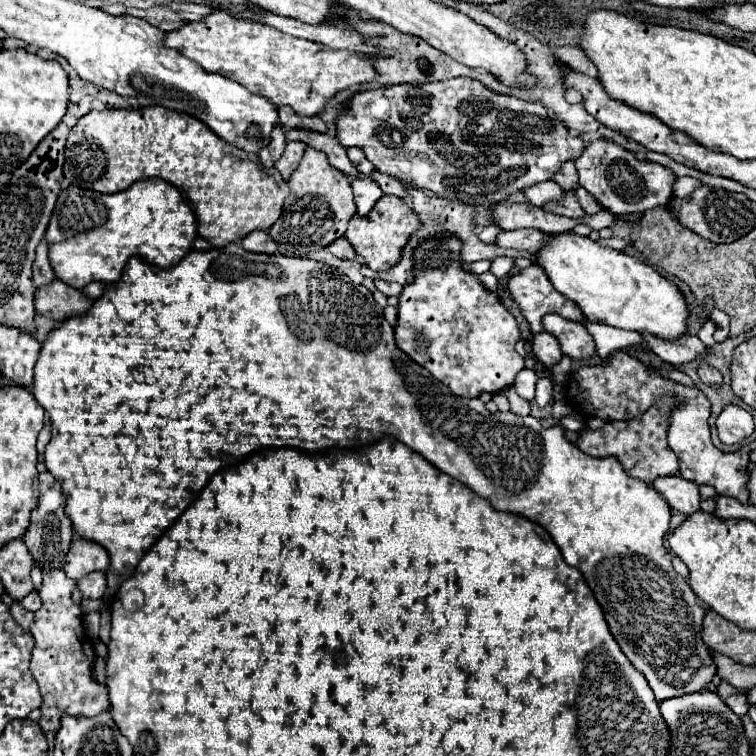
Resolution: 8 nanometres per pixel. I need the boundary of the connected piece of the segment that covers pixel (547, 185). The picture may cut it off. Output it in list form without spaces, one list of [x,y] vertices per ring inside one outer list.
[[[548,180],[527,188],[523,193],[528,202],[537,207],[543,207],[550,201],[561,199],[564,190],[554,181]]]

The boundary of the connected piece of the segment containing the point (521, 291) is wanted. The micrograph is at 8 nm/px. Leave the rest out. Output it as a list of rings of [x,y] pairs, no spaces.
[[[539,265],[515,273],[509,279],[509,291],[523,317],[529,321],[533,335],[543,331],[541,317],[547,313],[559,313],[571,321],[581,321],[581,309],[549,283],[549,277]]]

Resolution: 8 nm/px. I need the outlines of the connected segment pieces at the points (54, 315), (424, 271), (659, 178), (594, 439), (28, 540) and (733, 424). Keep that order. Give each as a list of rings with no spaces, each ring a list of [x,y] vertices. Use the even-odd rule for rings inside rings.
[[[53,279],[53,283],[47,283],[45,287],[39,287],[35,291],[35,311],[53,319],[63,321],[69,315],[81,315],[91,307],[91,301],[83,297],[81,291],[69,287],[67,283],[61,283],[61,279]]]
[[[433,235],[413,249],[413,281],[399,297],[395,341],[401,351],[461,397],[477,397],[481,391],[497,393],[509,387],[525,367],[523,357],[515,353],[519,327],[513,315],[475,273],[463,269],[461,239],[455,235]]]
[[[603,137],[587,145],[583,155],[575,161],[575,167],[579,171],[579,185],[585,187],[601,207],[623,217],[641,215],[653,207],[667,207],[673,197],[673,183],[677,179],[673,171],[661,167],[659,163],[641,161],[635,153]]]
[[[663,397],[645,415],[641,415],[637,419],[607,421],[599,431],[591,431],[589,427],[585,427],[585,429],[581,429],[577,447],[581,447],[581,451],[585,451],[593,457],[615,455],[631,477],[641,479],[649,485],[659,477],[679,475],[677,455],[673,455],[673,451],[669,451],[669,445],[667,445],[667,421],[669,421],[667,415],[669,415],[671,405],[673,405],[673,399]]]
[[[49,471],[41,473],[39,475],[39,505],[37,505],[37,509],[31,511],[31,527],[29,527],[29,531],[25,531],[23,541],[29,547],[29,555],[33,557],[35,565],[43,573],[61,569],[65,563],[65,555],[71,547],[73,529],[71,529],[71,521],[67,519],[63,509],[65,509],[65,499],[61,493],[61,485]]]
[[[725,405],[717,417],[719,439],[725,445],[739,445],[753,433],[753,417],[739,405]]]

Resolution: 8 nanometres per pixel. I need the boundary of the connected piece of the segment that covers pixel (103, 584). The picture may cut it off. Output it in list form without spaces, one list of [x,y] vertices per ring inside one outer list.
[[[101,571],[89,573],[77,585],[79,585],[79,591],[81,591],[83,599],[101,599],[105,589],[107,589],[107,581],[105,581],[105,575]]]

